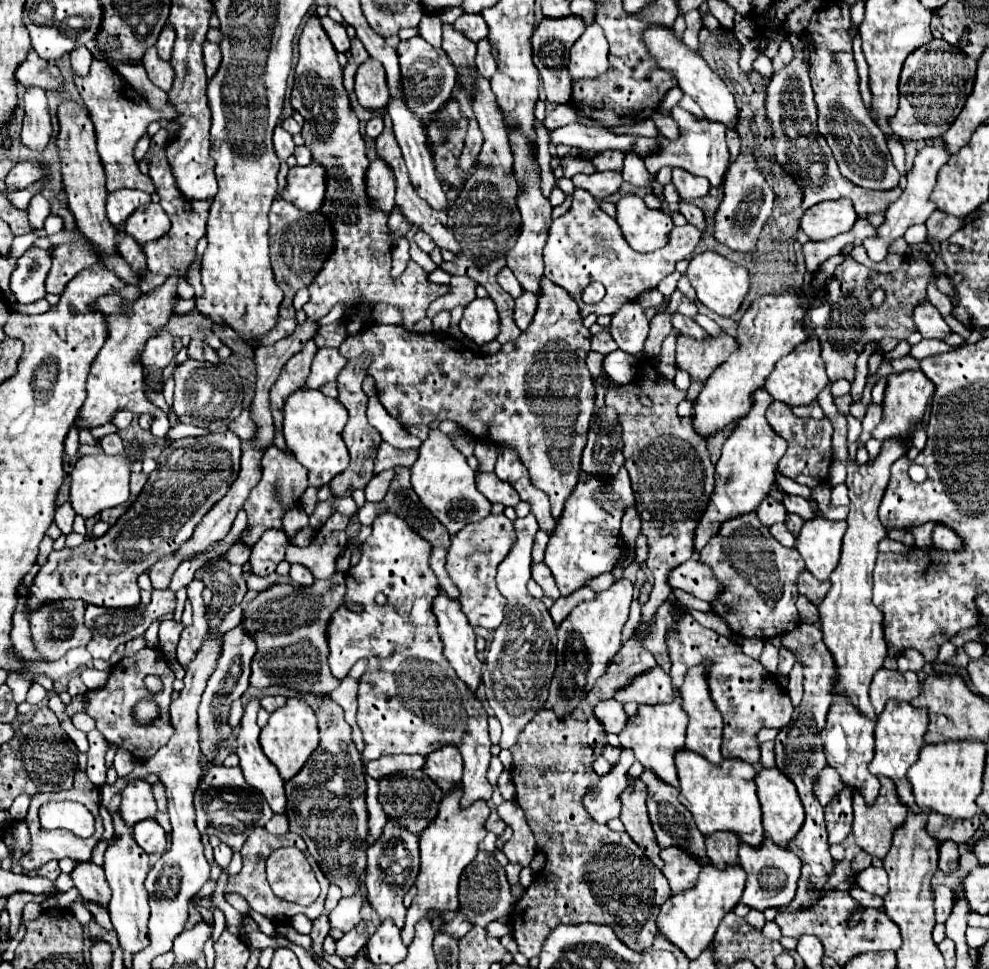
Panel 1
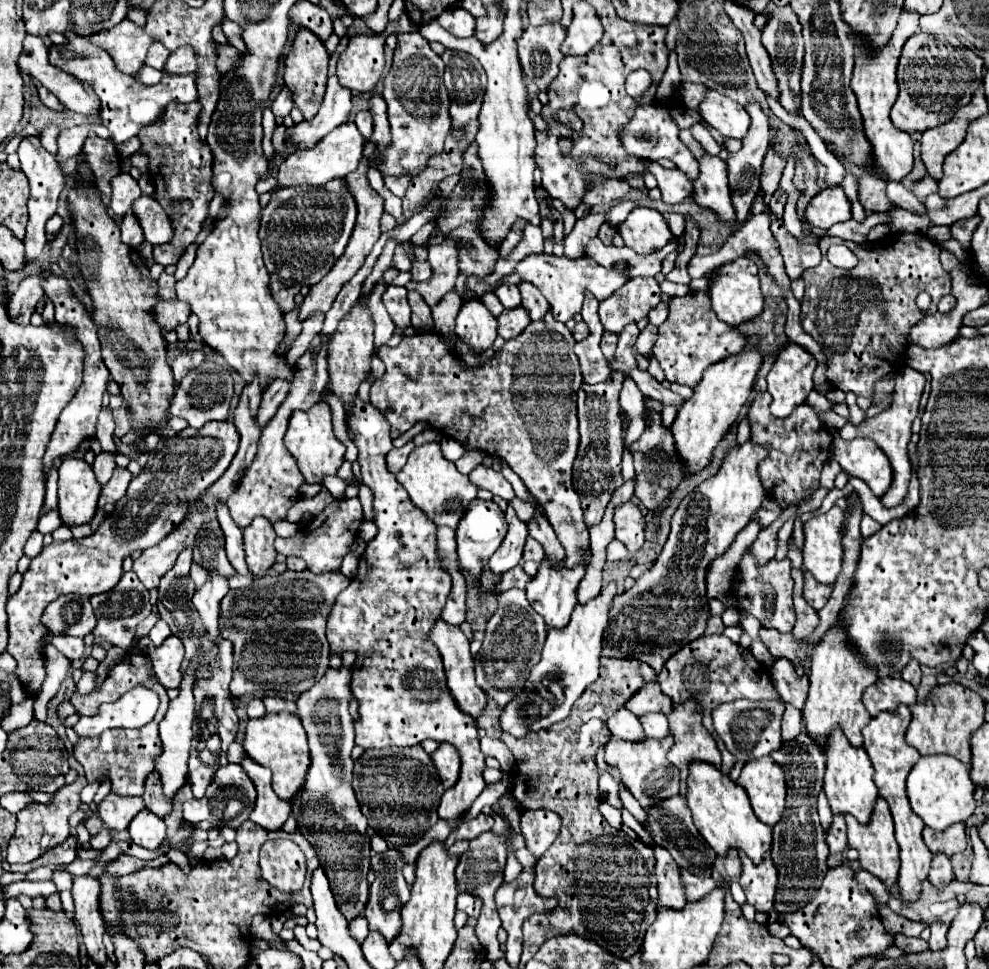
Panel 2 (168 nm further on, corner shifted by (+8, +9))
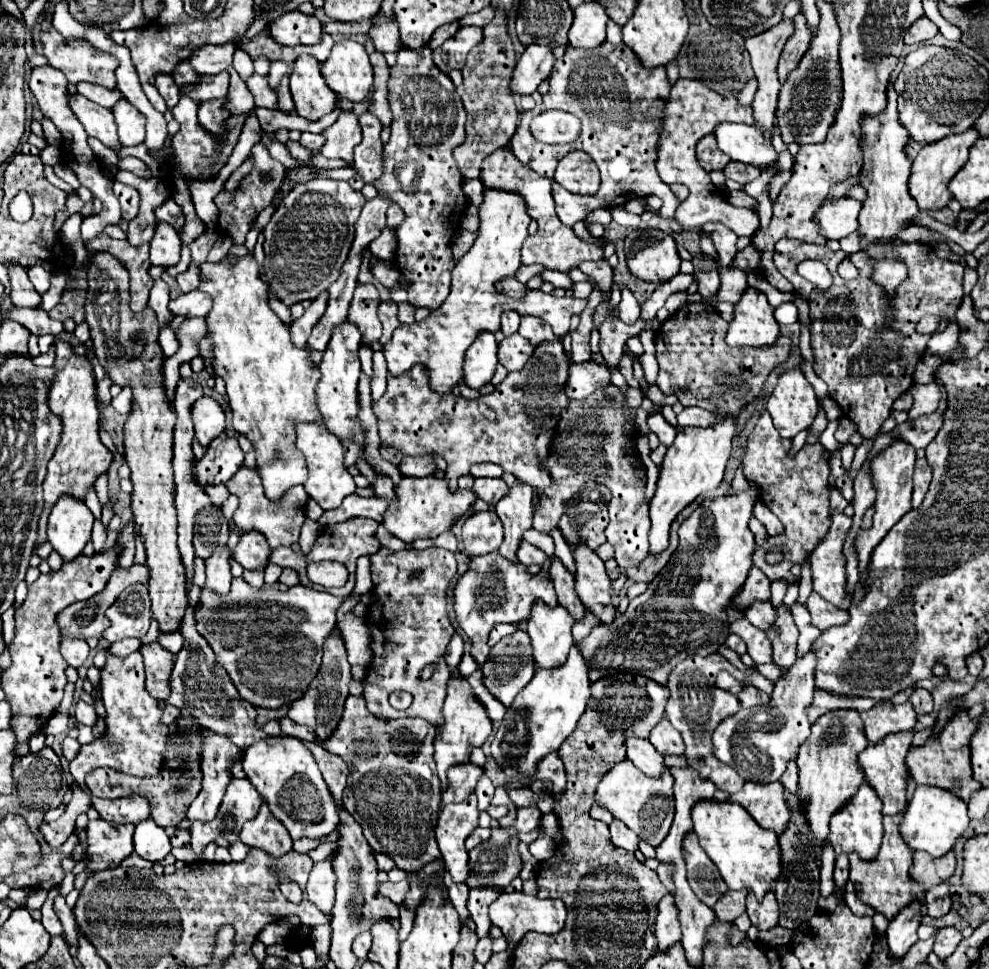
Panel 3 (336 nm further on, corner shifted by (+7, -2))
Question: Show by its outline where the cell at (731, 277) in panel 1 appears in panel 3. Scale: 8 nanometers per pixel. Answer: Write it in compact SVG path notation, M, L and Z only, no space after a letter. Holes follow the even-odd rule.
M749 287L735 305L735 319L729 323L727 345L731 347L771 347L781 329L773 317L767 297Z

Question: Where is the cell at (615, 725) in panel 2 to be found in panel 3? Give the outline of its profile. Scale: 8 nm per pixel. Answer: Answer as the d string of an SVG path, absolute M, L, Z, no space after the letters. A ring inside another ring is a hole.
M629 737L627 739L627 757L641 769L647 777L661 777L671 767L665 765L663 755L655 751L655 747L647 739Z

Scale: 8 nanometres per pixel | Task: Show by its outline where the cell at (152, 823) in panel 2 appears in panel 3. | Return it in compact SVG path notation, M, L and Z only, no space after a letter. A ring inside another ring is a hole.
M145 819L135 825L133 845L135 845L135 853L151 863L163 861L171 851L165 829L155 825L155 821L151 821L151 819Z

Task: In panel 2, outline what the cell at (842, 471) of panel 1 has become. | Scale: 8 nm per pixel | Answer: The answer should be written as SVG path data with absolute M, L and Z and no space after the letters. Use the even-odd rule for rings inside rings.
M906 366L906 368L898 370L898 374L896 374L896 390L894 390L890 408L878 412L872 418L866 418L858 426L854 426L850 422L850 418L848 418L846 426L840 430L840 436L844 440L852 440L854 436L874 440L884 450L884 454L888 456L888 460L890 460L890 464L894 468L894 482L892 482L890 490L882 496L882 504L886 508L902 504L906 494L908 494L908 482L910 482L910 476L912 476L912 466L910 466L910 460L908 460L908 442L910 442L910 436L912 436L910 426L912 426L912 422L914 422L914 418L918 414L918 404L920 404L922 390L924 390L924 374L920 374L920 372L916 372L916 370Z

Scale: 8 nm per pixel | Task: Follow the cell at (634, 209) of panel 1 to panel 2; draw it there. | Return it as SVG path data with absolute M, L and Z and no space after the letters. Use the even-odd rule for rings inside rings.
M634 208L628 218L618 224L618 234L622 236L624 244L638 254L664 248L672 238L664 216L652 208Z

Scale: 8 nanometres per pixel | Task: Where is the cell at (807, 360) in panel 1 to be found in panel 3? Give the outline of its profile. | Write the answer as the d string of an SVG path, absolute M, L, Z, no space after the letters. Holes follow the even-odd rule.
M799 369L779 377L779 385L769 397L767 411L783 439L793 439L813 423L817 417L817 397Z

